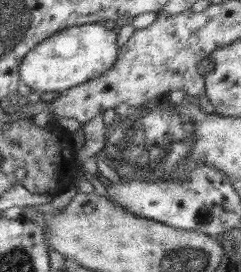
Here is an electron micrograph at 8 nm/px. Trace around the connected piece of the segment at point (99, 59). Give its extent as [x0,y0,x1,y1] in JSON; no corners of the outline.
[20,24,118,92]

